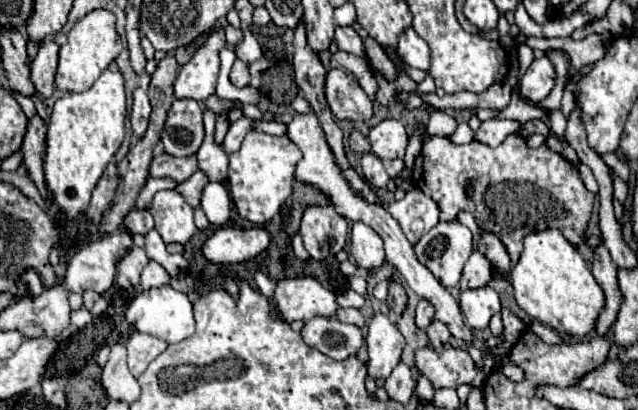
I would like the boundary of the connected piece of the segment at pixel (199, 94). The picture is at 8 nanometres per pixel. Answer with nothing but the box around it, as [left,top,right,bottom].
[174,28,226,102]

